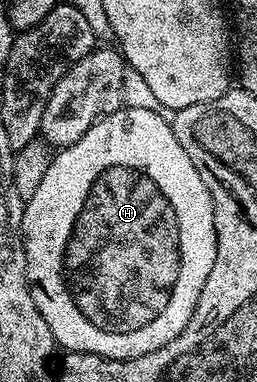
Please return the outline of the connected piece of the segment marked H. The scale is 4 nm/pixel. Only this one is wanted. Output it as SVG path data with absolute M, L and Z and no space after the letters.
M127 106L116 112L102 115L73 145L61 147L53 155L46 174L42 174L42 182L38 190L24 205L24 217L20 223L20 235L24 238L26 254L26 274L28 287L32 290L34 306L46 318L46 326L50 326L50 334L61 349L70 352L98 354L107 360L129 360L142 354L150 354L150 350L158 350L178 338L190 322L190 314L194 314L194 306L198 306L198 294L202 294L202 286L206 286L206 278L210 278L210 269L214 267L216 253L216 231L214 230L214 205L210 198L210 190L206 190L206 182L198 178L198 170L194 170L194 162L178 146L178 138L174 138L171 123L164 116L150 114L150 110L138 110Z

